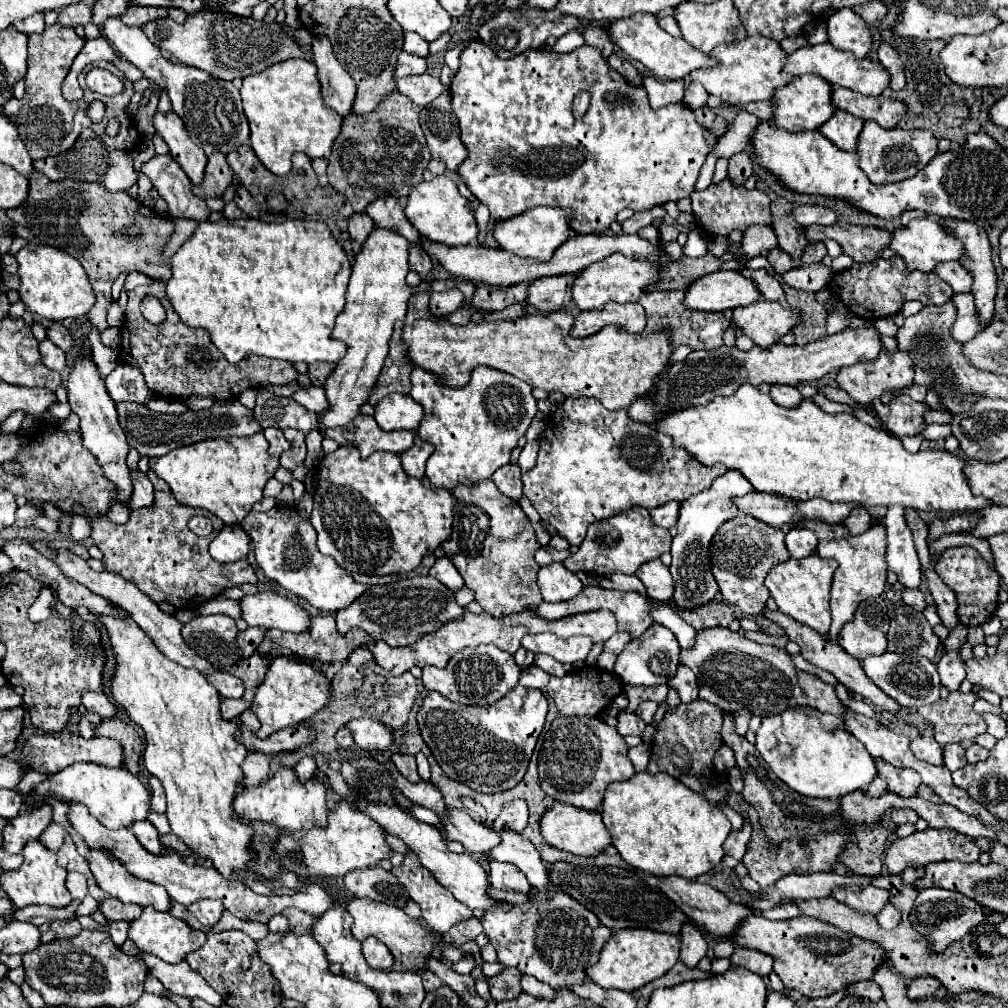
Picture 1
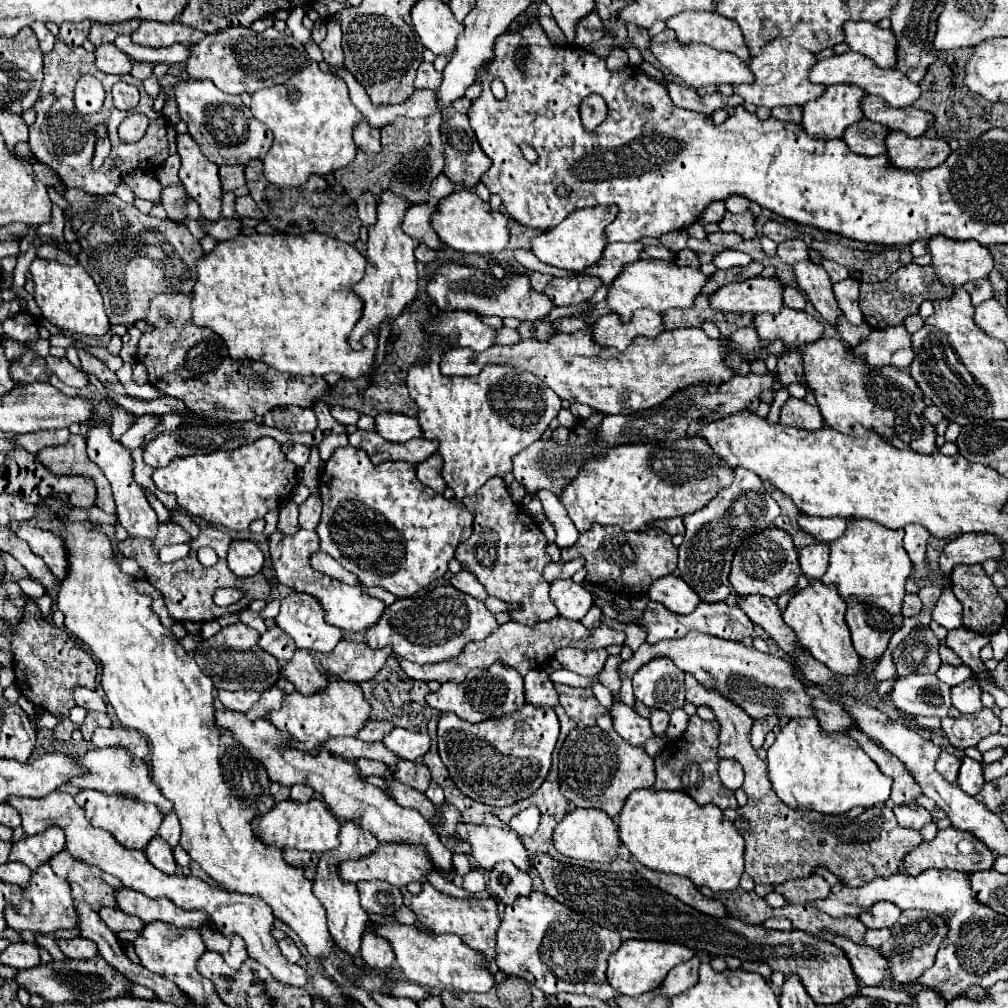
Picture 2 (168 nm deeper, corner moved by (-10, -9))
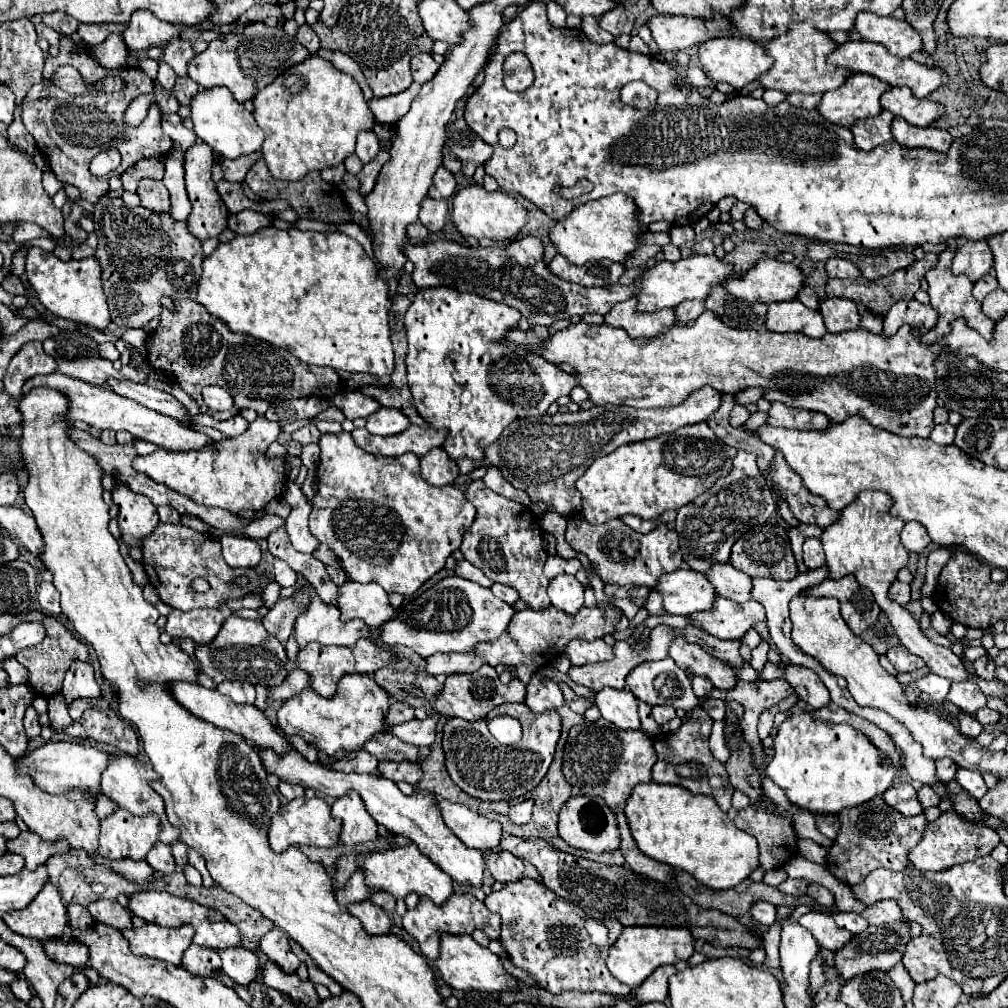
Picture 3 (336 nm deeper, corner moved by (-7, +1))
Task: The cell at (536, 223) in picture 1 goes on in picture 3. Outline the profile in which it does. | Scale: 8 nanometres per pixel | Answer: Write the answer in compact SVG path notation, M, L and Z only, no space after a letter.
M613 193L587 205L579 205L563 221L551 229L551 241L557 245L559 253L571 263L583 265L585 261L619 261L625 263L635 249L639 249L639 237L645 233L637 219L637 207L625 193Z

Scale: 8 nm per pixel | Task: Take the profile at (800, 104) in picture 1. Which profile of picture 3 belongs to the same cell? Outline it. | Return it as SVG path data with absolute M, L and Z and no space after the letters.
M853 73L843 87L823 93L819 111L829 121L851 127L857 119L877 117L883 111L879 99L889 87L867 73Z

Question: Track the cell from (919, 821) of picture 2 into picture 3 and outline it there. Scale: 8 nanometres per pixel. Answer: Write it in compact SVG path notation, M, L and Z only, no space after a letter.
M895 783L891 789L887 789L887 805L907 817L923 813L923 807L917 801L917 791L909 783Z

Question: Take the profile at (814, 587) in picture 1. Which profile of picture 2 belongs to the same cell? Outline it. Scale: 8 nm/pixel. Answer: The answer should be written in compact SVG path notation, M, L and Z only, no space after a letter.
M814 579L810 581L808 587L798 589L794 593L782 617L784 623L796 631L800 643L810 651L814 659L824 663L834 673L856 675L860 671L860 657L852 647L844 613L846 613L846 601L838 595L838 589L834 585L824 585L822 581Z

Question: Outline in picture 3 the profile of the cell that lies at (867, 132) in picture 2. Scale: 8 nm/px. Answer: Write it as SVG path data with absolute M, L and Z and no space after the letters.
M883 111L877 117L857 121L851 127L851 131L855 135L855 145L859 149L863 149L863 151L871 151L877 145L883 145L883 143L891 141L893 139L891 121L893 121L893 113L891 111Z

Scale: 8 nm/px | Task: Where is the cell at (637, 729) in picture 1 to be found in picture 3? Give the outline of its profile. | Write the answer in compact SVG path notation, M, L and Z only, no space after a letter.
M601 689L595 695L595 705L603 719L615 723L619 729L639 729L637 699L629 689Z

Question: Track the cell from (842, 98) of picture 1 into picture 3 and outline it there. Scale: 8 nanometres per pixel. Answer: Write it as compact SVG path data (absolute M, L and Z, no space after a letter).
M907 87L889 89L881 97L881 105L883 109L891 111L897 117L903 117L905 121L917 127L929 127L945 113L945 107L941 103L929 99L917 99Z

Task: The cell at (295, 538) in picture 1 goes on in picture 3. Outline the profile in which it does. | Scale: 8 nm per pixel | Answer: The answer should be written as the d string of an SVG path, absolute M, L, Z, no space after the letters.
M347 581L339 589L339 611L343 621L361 619L373 629L381 629L383 623L395 615L389 595L381 585L375 583L353 583Z

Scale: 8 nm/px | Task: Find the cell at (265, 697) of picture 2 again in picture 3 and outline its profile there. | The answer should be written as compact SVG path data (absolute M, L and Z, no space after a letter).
M295 669L293 673L289 673L285 677L285 681L279 687L268 688L269 699L277 699L277 701L287 701L289 697L301 693L303 689L311 687L311 679L309 673L305 673L303 669Z

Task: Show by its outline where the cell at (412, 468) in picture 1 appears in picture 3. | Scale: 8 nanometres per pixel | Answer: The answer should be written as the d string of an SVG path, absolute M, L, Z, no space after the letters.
M439 447L439 449L431 449L427 457L421 457L421 475L427 483L435 487L443 487L443 485L451 485L459 477L459 467L453 459L449 459L445 449Z

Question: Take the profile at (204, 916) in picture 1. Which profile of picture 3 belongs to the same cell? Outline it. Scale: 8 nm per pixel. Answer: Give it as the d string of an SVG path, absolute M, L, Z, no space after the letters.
M243 947L223 949L219 951L219 957L223 959L223 973L231 977L237 985L249 985L261 973L259 959L249 949Z

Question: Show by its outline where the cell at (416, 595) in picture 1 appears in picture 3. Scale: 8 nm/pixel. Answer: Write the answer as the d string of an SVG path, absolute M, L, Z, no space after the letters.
M457 575L445 577L413 601L397 609L397 615L381 627L379 637L387 645L405 645L421 657L431 657L439 651L471 651L481 641L495 641L511 623L515 607L497 599L491 589Z

